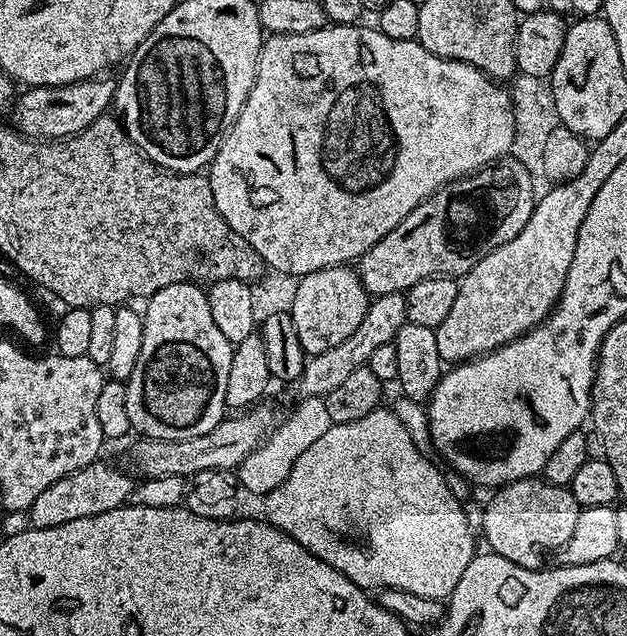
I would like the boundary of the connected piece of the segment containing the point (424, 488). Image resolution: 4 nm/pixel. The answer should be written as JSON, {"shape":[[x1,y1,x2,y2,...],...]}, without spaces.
{"shape":[[375,409,367,416,363,416,363,420,351,420,347,424,329,426,327,432,323,432,323,436,319,436,319,440,315,440,315,444,311,444,311,448,307,448,307,452,303,452,303,456,299,456,299,460,295,460,295,468,291,468,291,476,287,476,287,480,283,480,277,488,264,495,265,514,263,514,263,518,275,528,287,532,287,536,294,538,299,544,303,544,303,548,307,548,307,552,319,556,319,560,323,560,327,564,331,564,331,568,343,572,343,576,347,576,347,580,351,580,366,592,402,590,403,592,415,592,415,596,445,600,448,599,451,592,455,592,455,584,459,584,459,579,463,576,467,564,471,564,475,553,475,547,473,547,475,530,474,527,473,530,469,527,469,518,465,515,460,500,453,495,452,488,445,483,445,478,437,471,436,464,413,443,412,432,391,411,385,409]]}

